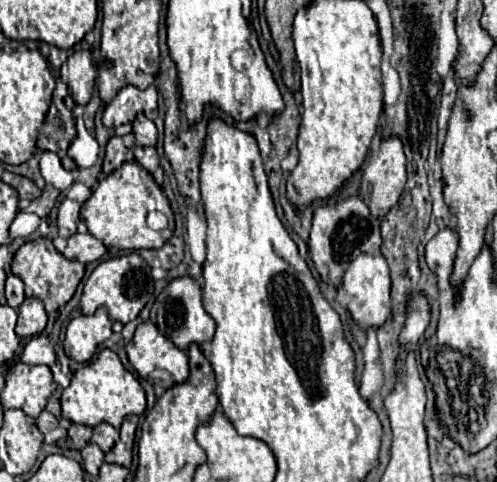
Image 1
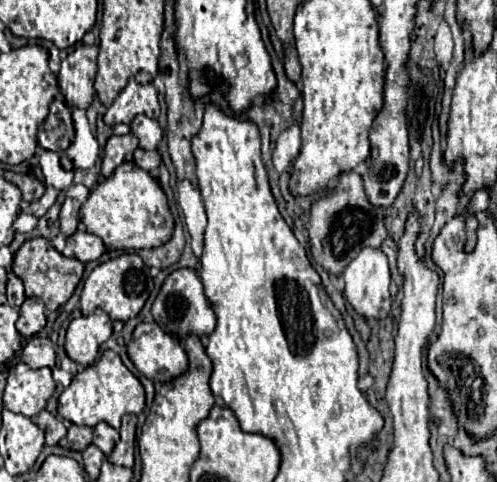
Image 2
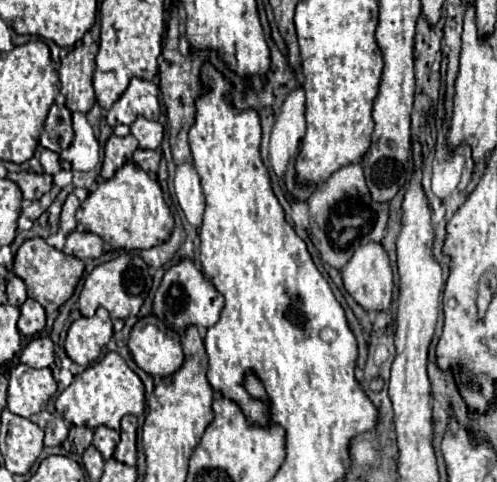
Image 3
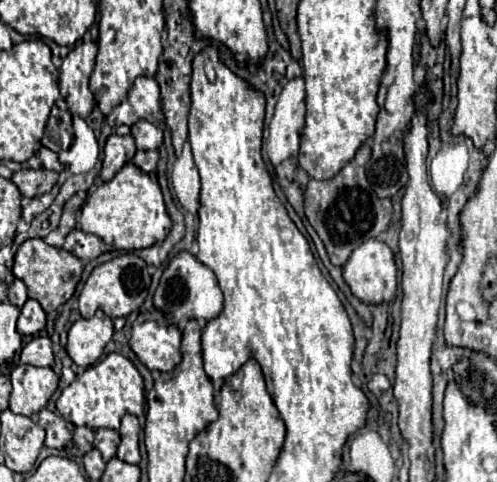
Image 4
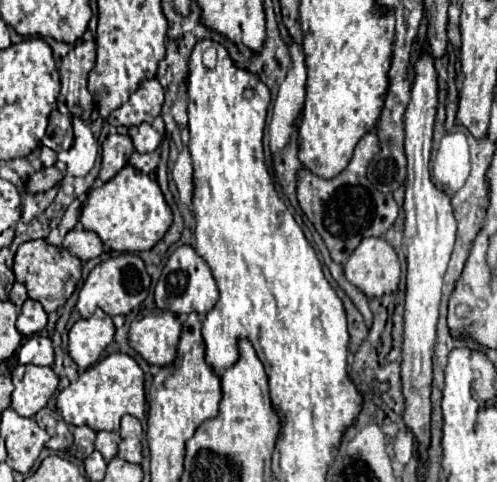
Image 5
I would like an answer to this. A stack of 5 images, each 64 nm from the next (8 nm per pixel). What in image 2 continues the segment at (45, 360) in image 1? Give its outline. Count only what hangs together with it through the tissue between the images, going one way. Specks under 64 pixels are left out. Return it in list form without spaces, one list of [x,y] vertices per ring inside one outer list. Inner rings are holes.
[[[34,336],[30,338],[30,342],[24,346],[24,352],[22,352],[22,362],[28,364],[30,368],[42,368],[42,366],[48,366],[48,368],[54,368],[54,346],[48,338],[42,338],[42,336]]]

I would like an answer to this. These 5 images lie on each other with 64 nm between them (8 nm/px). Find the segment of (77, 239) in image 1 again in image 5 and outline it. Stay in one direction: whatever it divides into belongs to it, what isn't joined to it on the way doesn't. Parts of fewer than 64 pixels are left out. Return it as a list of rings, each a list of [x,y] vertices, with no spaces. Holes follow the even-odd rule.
[[[76,226],[74,230],[70,230],[62,242],[62,246],[74,254],[76,258],[80,258],[82,262],[90,260],[90,258],[96,258],[102,254],[102,240],[94,234],[94,232],[88,232],[80,226]]]

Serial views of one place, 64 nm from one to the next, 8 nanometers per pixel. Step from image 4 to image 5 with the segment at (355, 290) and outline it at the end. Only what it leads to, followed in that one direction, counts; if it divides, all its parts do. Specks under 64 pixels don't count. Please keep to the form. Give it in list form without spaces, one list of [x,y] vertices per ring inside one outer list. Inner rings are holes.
[[[364,238],[344,264],[344,274],[364,296],[380,298],[396,292],[400,262],[386,240]]]

